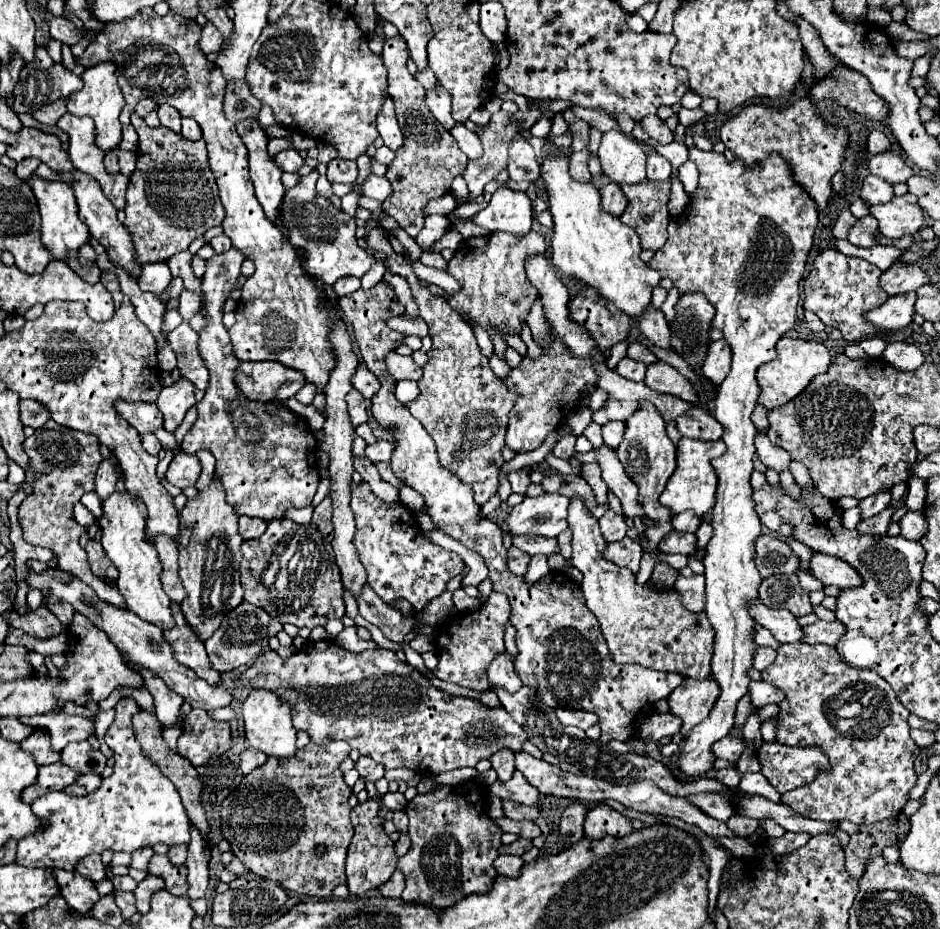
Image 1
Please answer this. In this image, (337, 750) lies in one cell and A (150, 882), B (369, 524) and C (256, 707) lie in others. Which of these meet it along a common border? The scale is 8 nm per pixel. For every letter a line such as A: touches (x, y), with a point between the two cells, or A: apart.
A: apart
B: apart
C: touches (283, 757)

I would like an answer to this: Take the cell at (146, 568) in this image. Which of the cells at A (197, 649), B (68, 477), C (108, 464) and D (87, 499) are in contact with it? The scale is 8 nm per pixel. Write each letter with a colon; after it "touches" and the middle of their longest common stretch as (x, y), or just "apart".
A: touches (171, 616)
B: touches (123, 597)
C: touches (108, 494)
D: touches (101, 510)

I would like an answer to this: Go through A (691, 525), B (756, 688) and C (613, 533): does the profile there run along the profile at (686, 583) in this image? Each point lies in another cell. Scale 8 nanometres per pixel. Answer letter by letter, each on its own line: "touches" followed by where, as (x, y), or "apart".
A: apart
B: apart
C: apart

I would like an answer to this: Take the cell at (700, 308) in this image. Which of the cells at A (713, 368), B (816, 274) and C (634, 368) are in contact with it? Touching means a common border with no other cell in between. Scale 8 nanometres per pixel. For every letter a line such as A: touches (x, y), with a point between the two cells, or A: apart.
A: touches (704, 356)
B: apart
C: apart

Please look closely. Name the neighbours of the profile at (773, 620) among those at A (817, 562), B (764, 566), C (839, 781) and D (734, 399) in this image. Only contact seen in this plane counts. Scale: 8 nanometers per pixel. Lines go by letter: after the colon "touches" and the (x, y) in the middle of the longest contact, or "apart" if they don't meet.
A: apart
B: apart
C: touches (791, 642)
D: touches (749, 611)

